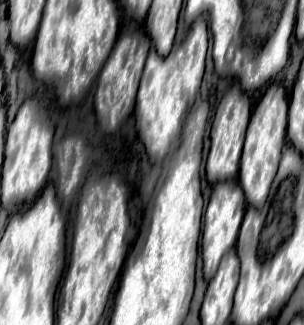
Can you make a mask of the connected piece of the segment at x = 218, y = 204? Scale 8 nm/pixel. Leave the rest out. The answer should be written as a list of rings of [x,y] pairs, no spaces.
[[[220,182],[220,184],[214,186],[214,190],[210,194],[210,202],[208,202],[206,214],[204,214],[204,232],[202,232],[202,260],[204,260],[206,282],[210,282],[212,276],[216,274],[224,254],[232,246],[236,246],[238,230],[240,230],[240,224],[242,224],[244,212],[246,212],[244,202],[246,202],[244,192],[240,190],[240,186],[236,182]]]

